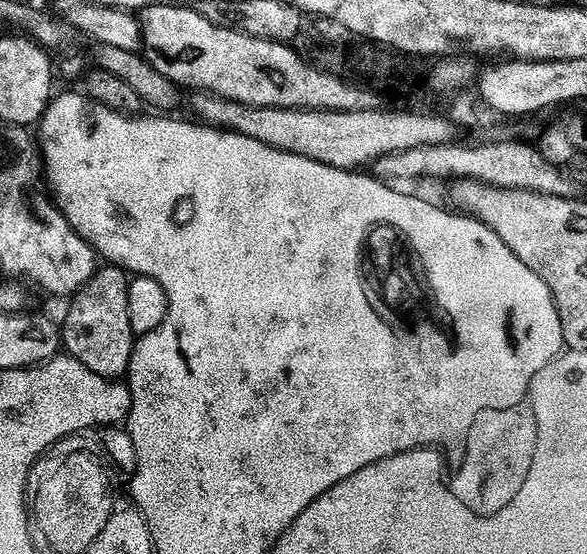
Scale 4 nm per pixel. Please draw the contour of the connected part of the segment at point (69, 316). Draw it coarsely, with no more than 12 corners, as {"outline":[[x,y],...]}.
{"outline":[[105,265],[72,296],[63,347],[120,380],[135,346],[130,276]]}

